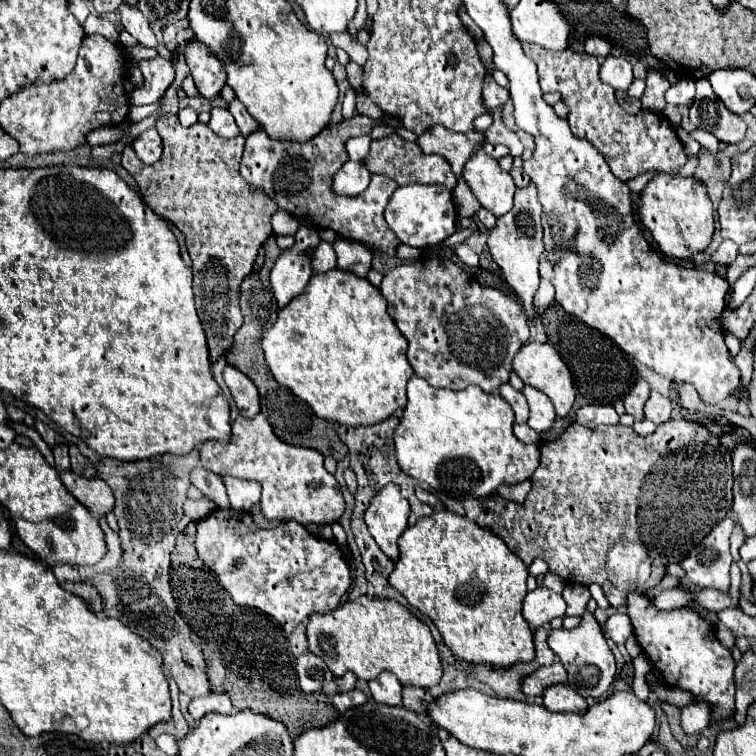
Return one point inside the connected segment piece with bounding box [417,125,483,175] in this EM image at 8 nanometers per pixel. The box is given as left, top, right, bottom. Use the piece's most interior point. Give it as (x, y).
(456, 147)

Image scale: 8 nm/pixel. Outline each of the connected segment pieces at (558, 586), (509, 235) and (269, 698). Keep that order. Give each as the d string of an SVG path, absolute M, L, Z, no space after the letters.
M548 571L544 575L544 580L542 582L542 586L551 589L552 591L555 591L556 593L562 593L563 589L565 588L565 581L561 579L558 575L555 575L554 573L551 573Z
M529 185L527 189L517 189L515 207L497 219L497 227L491 229L487 241L493 261L499 265L507 285L515 291L523 303L527 323L537 321L537 311L533 307L533 297L539 287L539 255L543 253L543 225L541 225L541 203L537 199L537 189Z
M191 523L183 533L177 535L177 545L171 555L171 589L173 589L173 597L181 617L191 627L191 641L205 655L211 691L227 693L237 711L251 709L253 713L267 715L271 719L281 721L293 739L299 737L307 729L325 727L327 723L331 723L329 721L331 697L323 693L305 695L299 689L297 675L295 675L295 657L291 657L291 651L289 651L289 635L285 635L281 625L269 615L255 609L237 607L229 595L223 597L223 591L225 591L223 585L219 583L217 575L211 573L211 569L199 559L193 541L195 541L195 523Z

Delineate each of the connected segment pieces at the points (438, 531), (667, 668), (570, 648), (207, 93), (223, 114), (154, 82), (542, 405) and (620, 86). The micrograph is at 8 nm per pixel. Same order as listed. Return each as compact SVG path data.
M441 509L405 529L399 551L401 557L389 575L391 587L437 625L457 657L497 667L535 659L533 631L521 615L527 567L491 529Z
M633 591L627 599L627 615L641 651L663 677L663 681L677 689L689 691L695 701L709 703L709 723L727 719L735 713L735 661L731 651L717 639L715 629L697 611L689 607L659 611L653 605L653 597Z
M585 613L583 623L579 623L574 629L557 629L552 630L547 637L547 645L551 647L551 651L555 655L559 655L569 679L569 685L583 685L587 689L575 689L581 697L593 697L599 699L607 693L607 689L611 687L613 679L615 679L615 659L613 653L601 633L601 627L597 623L597 619L591 613Z
M191 39L185 45L183 55L195 79L195 87L199 95L205 99L219 97L221 89L225 87L227 73L223 71L223 63L219 63L217 55L205 43L199 43L197 39Z
M213 107L209 127L213 133L217 133L219 137L225 137L225 139L233 139L239 135L239 127L235 125L233 115L223 107Z
M155 57L149 61L141 61L141 73L145 77L145 85L143 89L137 89L129 95L131 105L151 105L155 101L159 101L165 93L165 89L171 85L175 71L171 61L163 59L163 57Z
M531 385L523 387L523 395L525 395L525 399L529 403L529 411L531 411L527 425L531 425L537 433L551 429L557 415L555 415L555 409L553 409L553 403L549 401L549 397Z
M607 57L605 63L601 65L599 77L603 83L611 85L617 91L627 91L627 87L633 81L633 71L631 63L625 61L623 57Z

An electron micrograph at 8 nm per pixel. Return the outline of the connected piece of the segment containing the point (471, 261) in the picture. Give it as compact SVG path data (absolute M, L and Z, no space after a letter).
M465 241L463 243L457 243L453 249L455 249L455 255L459 257L461 263L465 263L465 265L469 265L473 269L479 265L479 255Z

